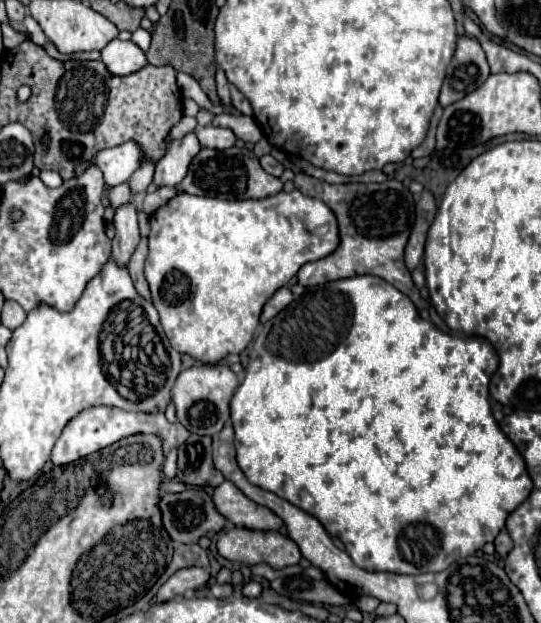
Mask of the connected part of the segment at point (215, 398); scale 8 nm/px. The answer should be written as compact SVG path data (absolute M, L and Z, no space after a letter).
M194 365L184 369L172 389L172 401L176 405L178 421L196 435L216 435L230 419L230 399L238 387L238 377L226 365Z

